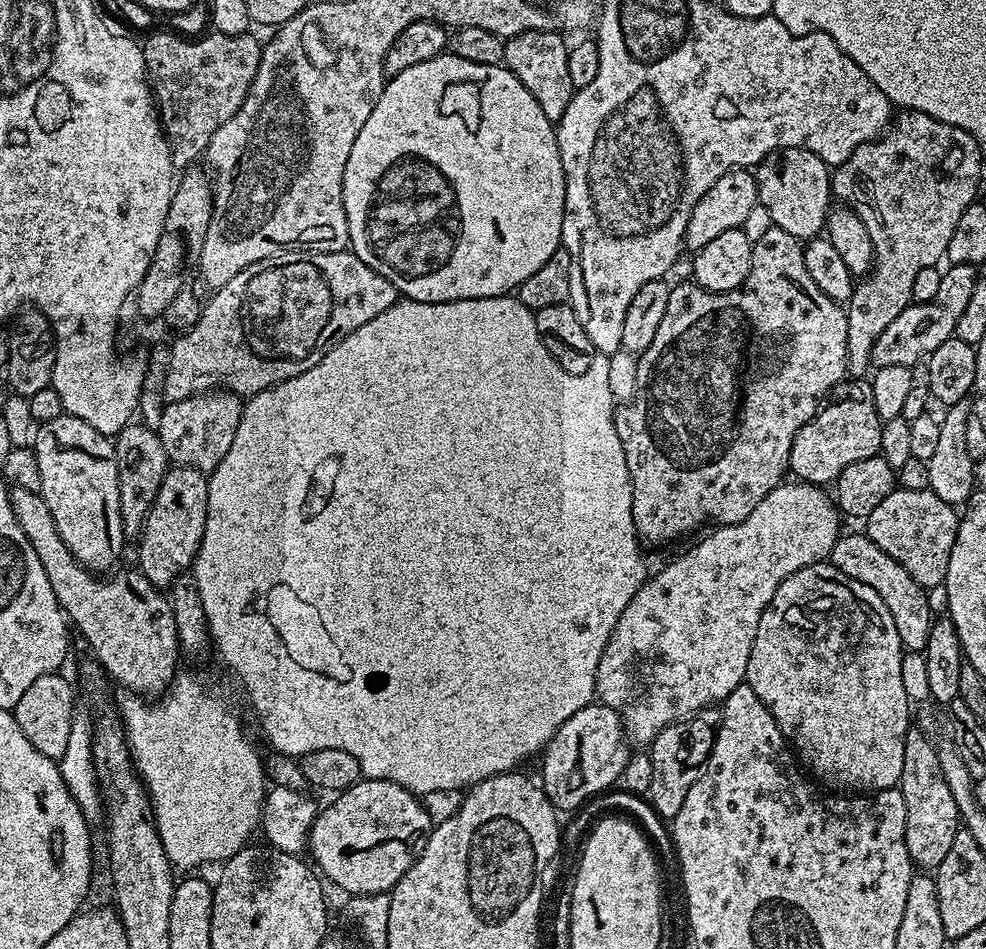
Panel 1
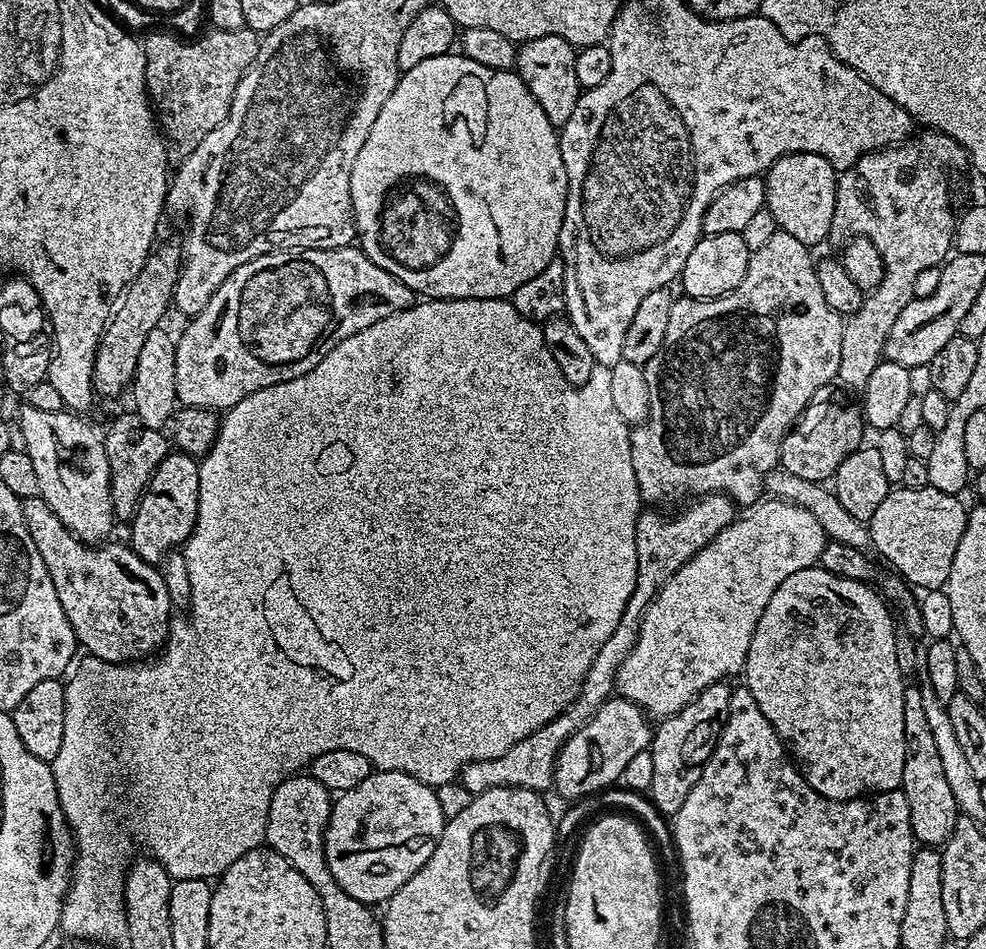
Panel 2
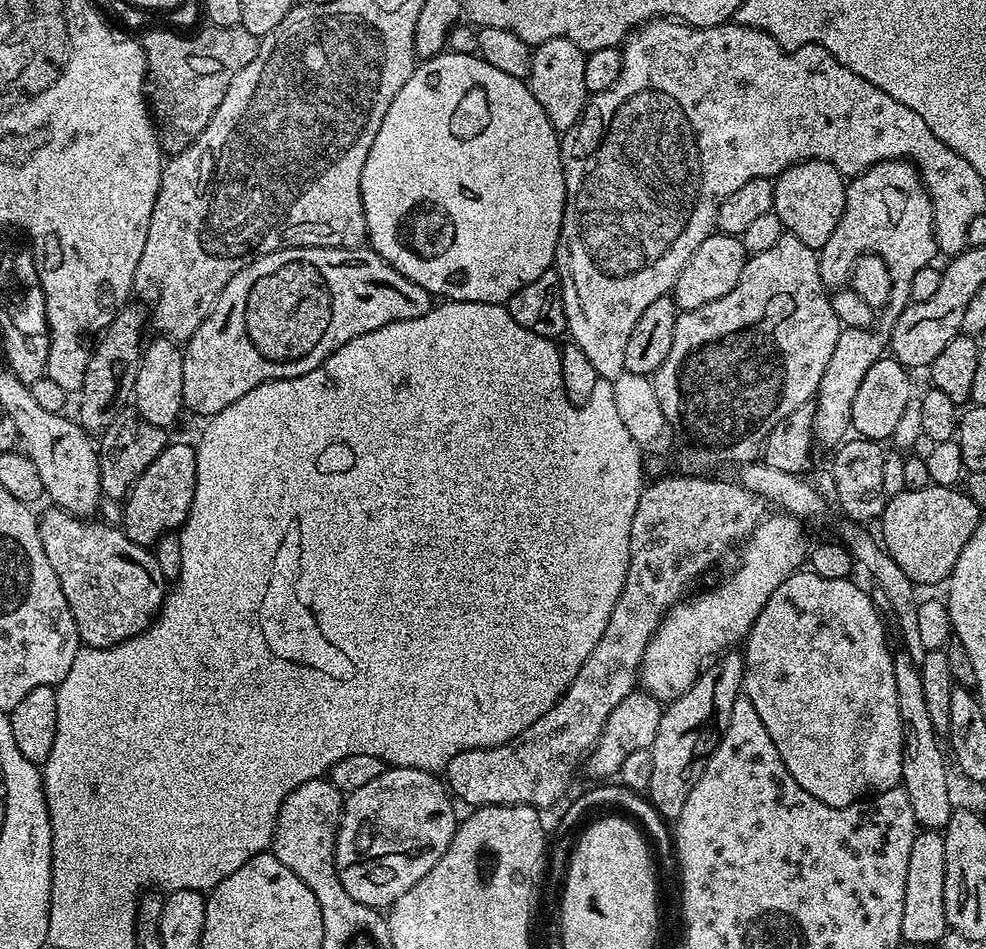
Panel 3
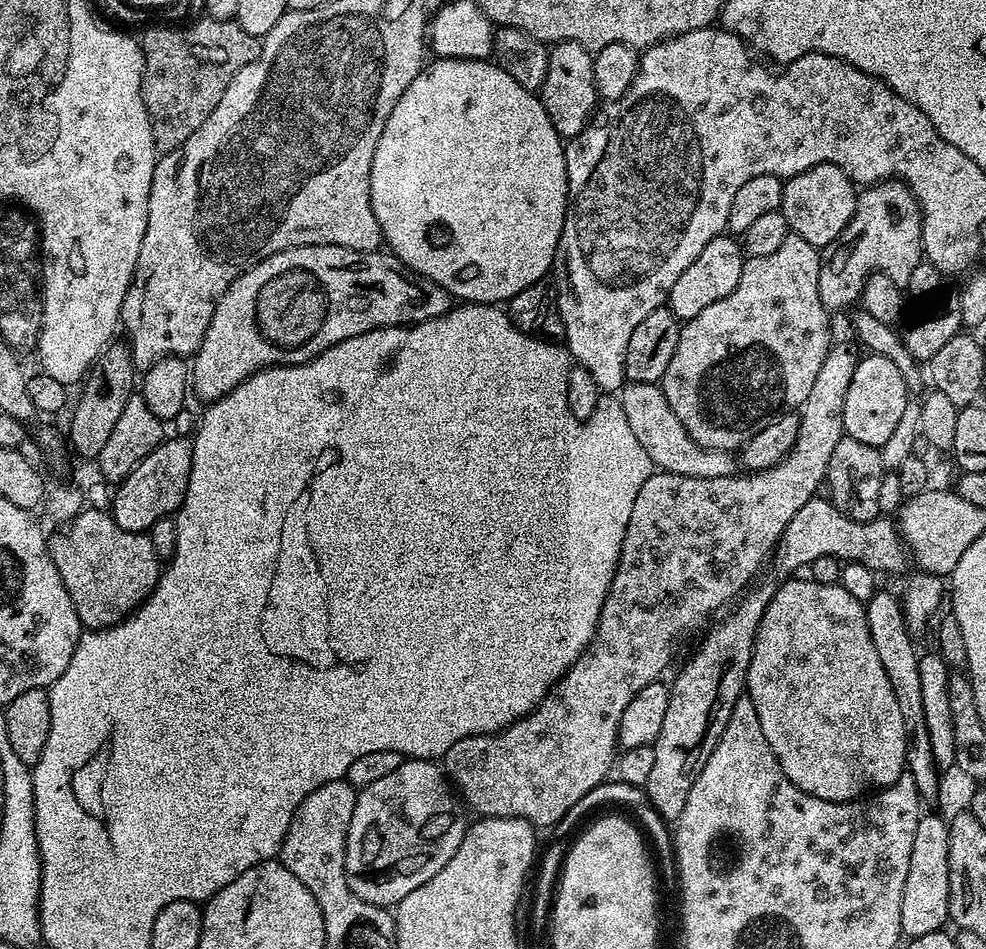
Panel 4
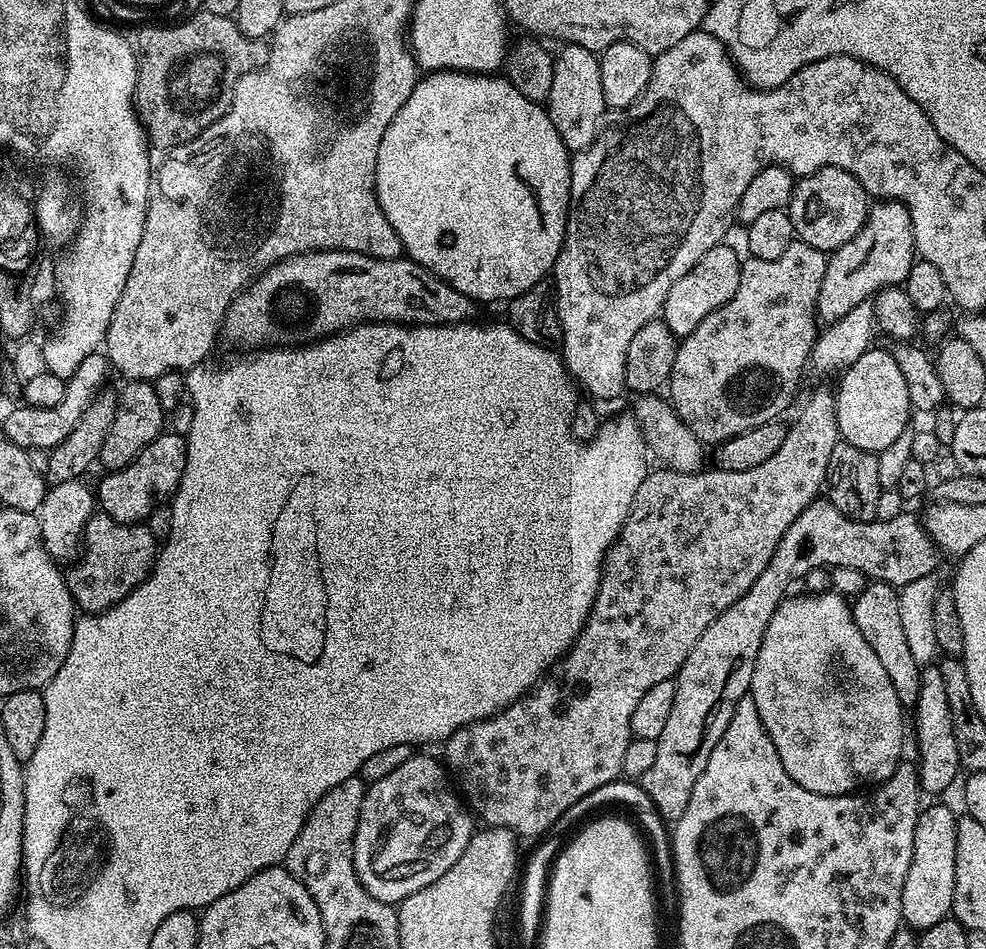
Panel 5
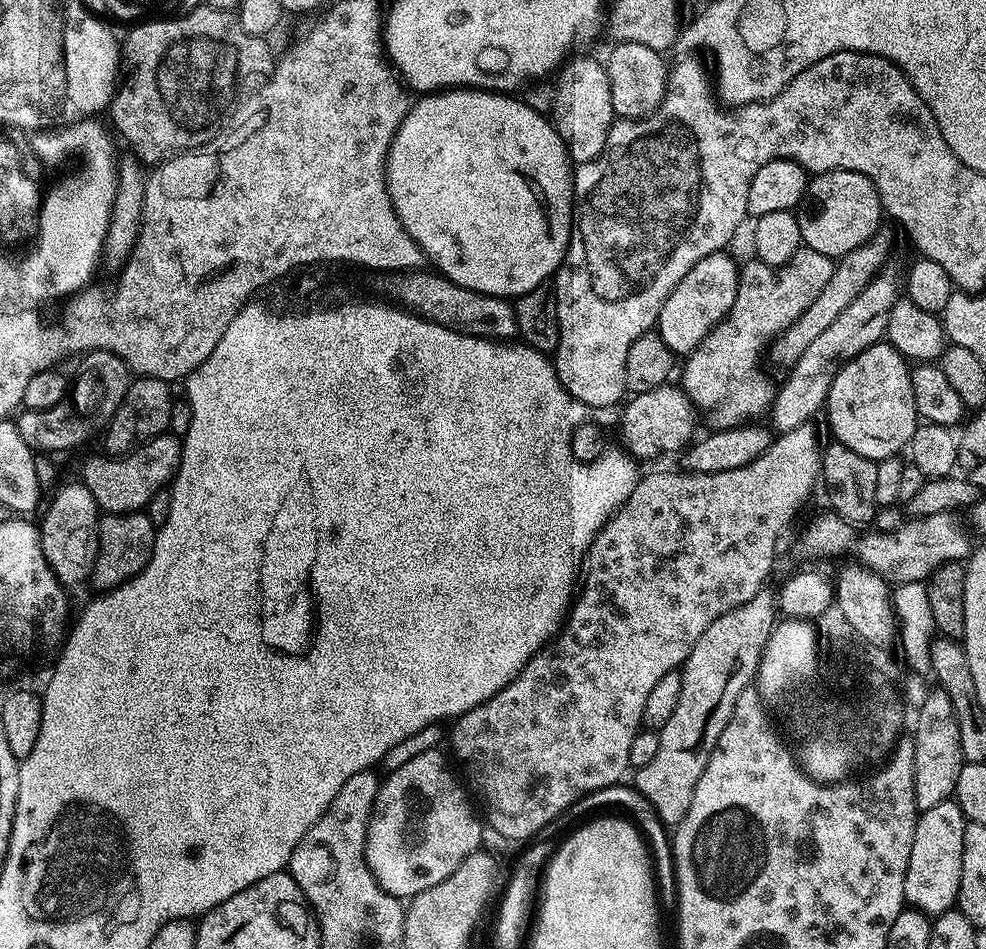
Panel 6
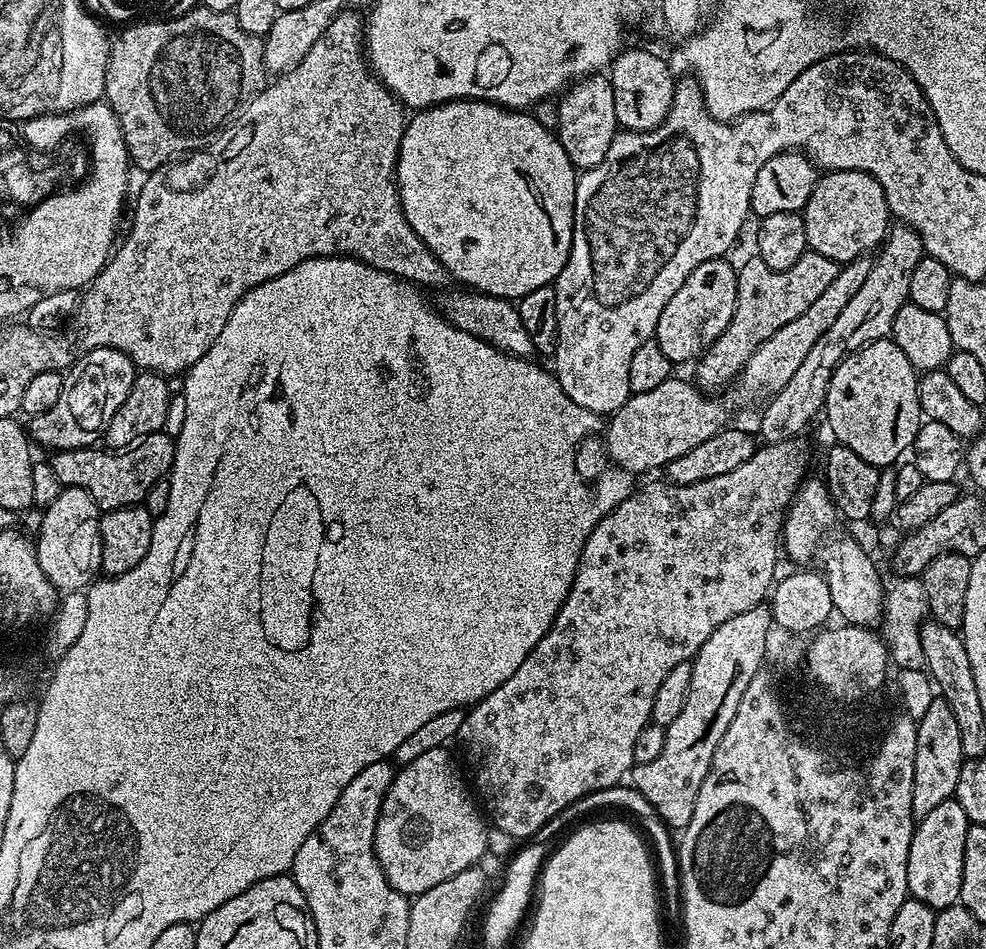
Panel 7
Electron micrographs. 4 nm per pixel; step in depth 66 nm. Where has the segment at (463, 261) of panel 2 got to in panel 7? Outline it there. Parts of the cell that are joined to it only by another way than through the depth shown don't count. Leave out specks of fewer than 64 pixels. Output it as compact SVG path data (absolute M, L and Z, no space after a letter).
M469 98L467 100L448 100L445 104L434 104L431 108L422 108L415 113L416 116L407 121L404 125L404 133L400 139L400 149L396 155L396 189L400 195L400 205L406 214L406 222L410 222L410 226L414 226L414 234L418 234L418 238L422 238L422 242L430 251L436 255L438 262L442 262L442 266L446 266L449 277L453 281L461 280L461 285L467 286L469 289L485 292L491 296L501 296L503 300L519 301L521 296L530 294L530 290L538 290L538 286L546 286L555 281L556 275L564 269L568 261L568 255L572 249L572 227L574 226L574 206L576 205L576 181L578 179L578 169L570 162L570 158L566 154L566 150L560 144L559 135L551 127L548 128L540 120L535 120L534 117L528 116L527 111L513 110L511 108L502 108L499 104L494 104L490 100L478 100Z

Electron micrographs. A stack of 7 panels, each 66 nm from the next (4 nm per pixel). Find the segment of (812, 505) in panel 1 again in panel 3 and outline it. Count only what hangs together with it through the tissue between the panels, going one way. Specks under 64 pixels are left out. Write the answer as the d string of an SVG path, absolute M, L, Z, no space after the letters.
M787 514L765 515L760 525L752 531L752 535L743 541L740 552L740 565L725 578L721 584L708 588L705 592L689 595L673 606L664 615L664 621L658 626L656 633L646 646L646 654L640 663L638 684L643 691L648 692L655 700L671 702L677 700L699 678L701 672L721 654L735 649L741 642L747 640L748 632L754 626L758 614L762 614L762 606L770 602L770 594L778 590L782 582L805 563L810 552L810 543L804 537L805 526L799 519Z

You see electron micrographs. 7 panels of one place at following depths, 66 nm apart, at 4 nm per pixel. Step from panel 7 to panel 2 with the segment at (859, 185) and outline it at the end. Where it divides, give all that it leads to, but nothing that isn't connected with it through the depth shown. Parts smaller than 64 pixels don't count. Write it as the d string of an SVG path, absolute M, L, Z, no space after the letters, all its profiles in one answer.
M787 152L773 162L763 177L764 202L770 214L774 214L777 229L809 246L820 244L828 235L833 235L837 179L837 169L818 154Z

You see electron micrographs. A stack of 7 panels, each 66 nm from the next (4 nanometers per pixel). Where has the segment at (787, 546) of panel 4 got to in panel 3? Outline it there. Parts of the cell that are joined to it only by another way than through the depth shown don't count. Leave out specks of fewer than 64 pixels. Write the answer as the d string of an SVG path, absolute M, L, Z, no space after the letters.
M729 650L719 658L712 661L701 672L699 678L677 700L671 701L664 708L662 718L658 722L658 734L654 734L652 743L652 757L654 758L654 771L650 777L650 786L646 796L653 808L665 821L675 822L682 814L686 806L686 798L690 798L690 790L694 790L694 782L702 774L702 770L708 765L708 757L718 746L720 735L724 733L724 727L730 722L730 709L734 702L742 695L744 682L744 658L739 651Z

